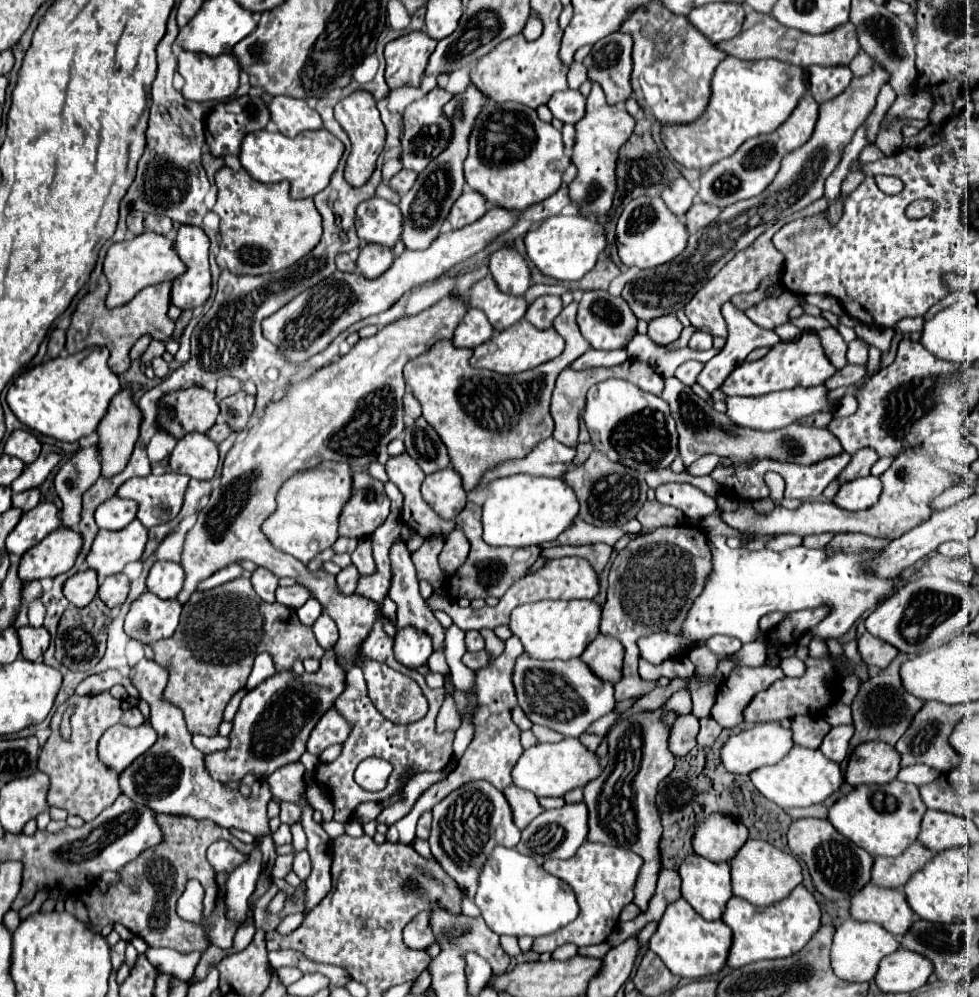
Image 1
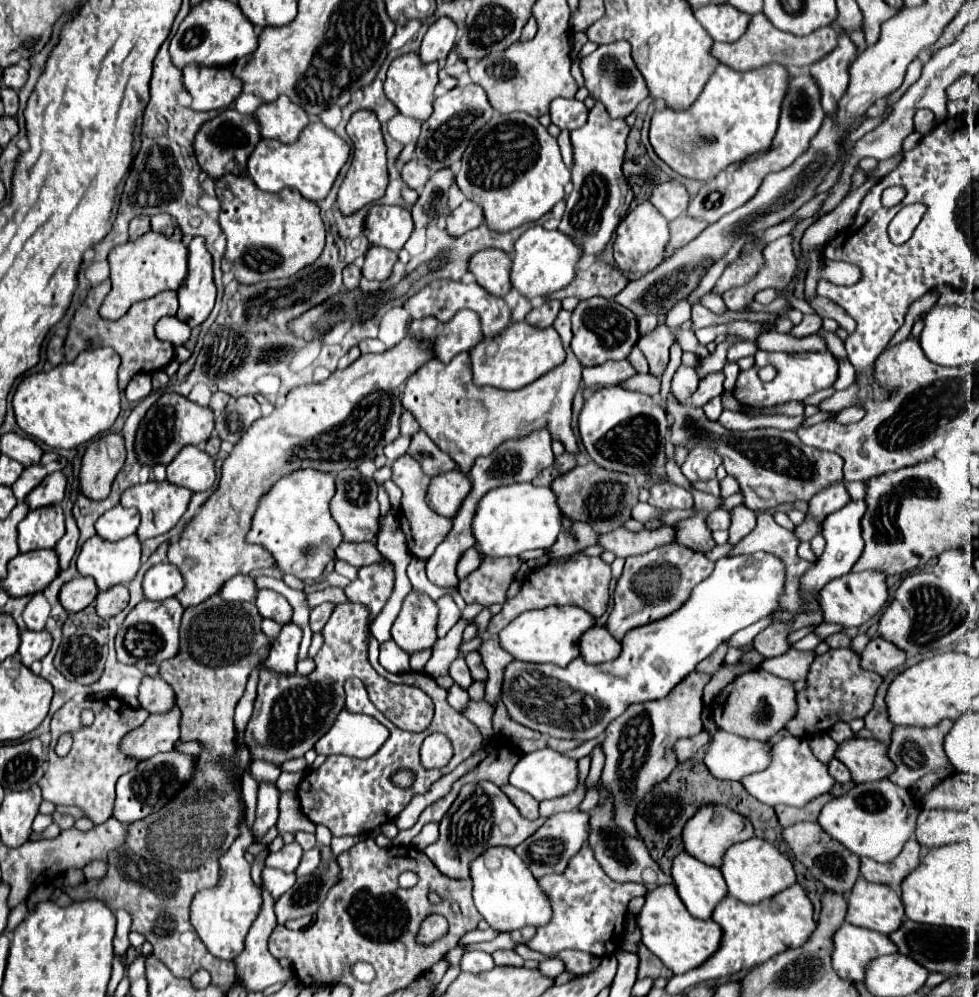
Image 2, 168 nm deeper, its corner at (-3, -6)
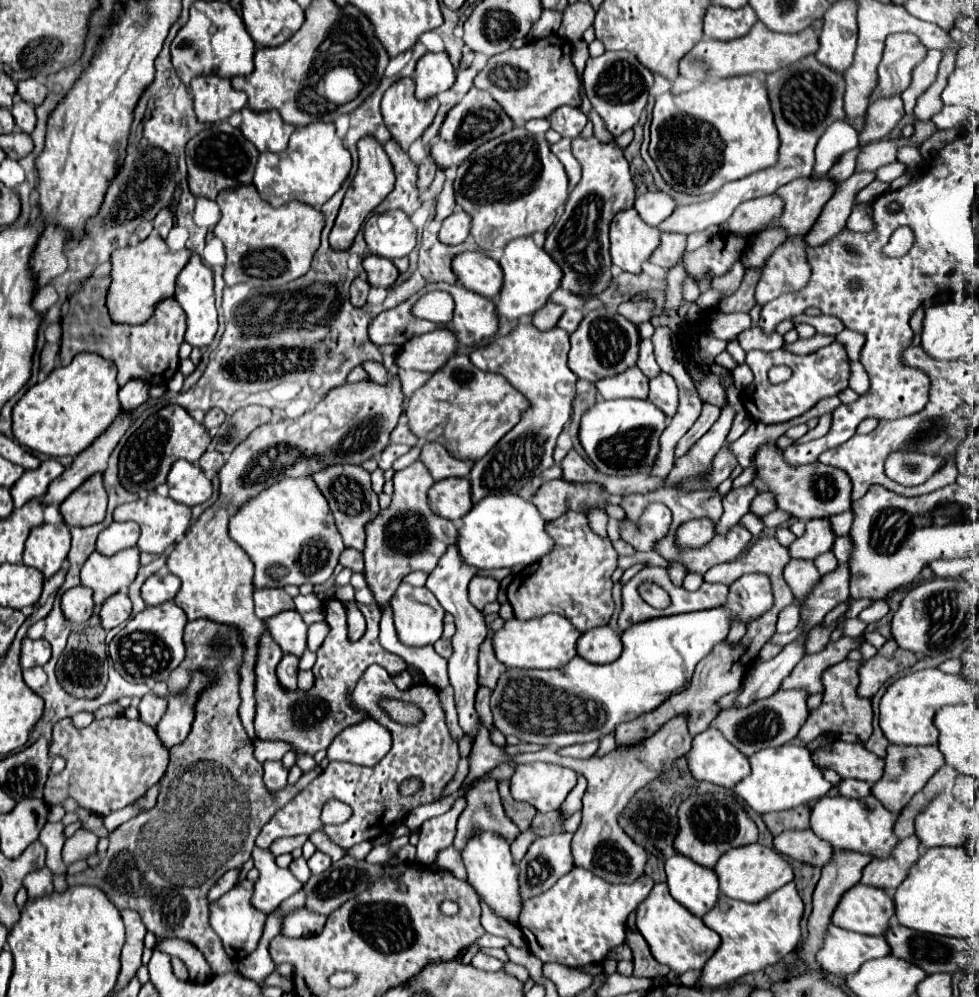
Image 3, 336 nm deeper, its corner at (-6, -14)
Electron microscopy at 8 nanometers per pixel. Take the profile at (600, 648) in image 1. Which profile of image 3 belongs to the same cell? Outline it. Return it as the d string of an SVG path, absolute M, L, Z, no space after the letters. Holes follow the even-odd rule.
M600 626L594 630L588 630L580 636L576 644L576 652L580 658L592 664L608 664L614 662L622 652L620 634L612 630L610 626Z

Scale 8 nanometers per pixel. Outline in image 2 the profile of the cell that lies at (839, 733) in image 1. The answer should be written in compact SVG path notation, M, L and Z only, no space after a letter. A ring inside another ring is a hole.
M831 758L831 762L829 762L827 766L829 766L829 774L831 774L839 784L845 784L845 782L851 780L849 770L847 770L845 764L841 764L837 758Z

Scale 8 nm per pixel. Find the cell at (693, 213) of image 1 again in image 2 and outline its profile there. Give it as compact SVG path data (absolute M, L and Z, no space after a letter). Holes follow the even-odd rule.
M679 216L677 220L669 222L669 228L671 228L669 248L671 248L671 250L677 250L677 248L689 244L689 242L695 240L707 226L709 226L709 222L693 220L691 216Z

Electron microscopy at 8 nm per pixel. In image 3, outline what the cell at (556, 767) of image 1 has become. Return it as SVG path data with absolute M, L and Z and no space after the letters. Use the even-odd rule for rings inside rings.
M546 762L520 764L510 778L512 798L532 804L538 812L550 812L560 808L574 786L574 770Z

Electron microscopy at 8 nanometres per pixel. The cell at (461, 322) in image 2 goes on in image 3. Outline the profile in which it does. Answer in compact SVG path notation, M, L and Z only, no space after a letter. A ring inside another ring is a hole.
M438 328L428 334L412 336L398 352L396 364L404 370L436 372L456 352L458 340L448 328Z

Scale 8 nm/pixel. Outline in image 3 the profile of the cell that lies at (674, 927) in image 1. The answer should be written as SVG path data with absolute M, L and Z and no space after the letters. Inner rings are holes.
M664 882L654 884L652 894L648 894L648 900L642 900L636 906L636 928L648 942L652 956L660 964L668 964L678 976L688 970L704 968L706 960L720 946L720 936L714 930L710 930L698 916L692 916L685 907L672 900Z

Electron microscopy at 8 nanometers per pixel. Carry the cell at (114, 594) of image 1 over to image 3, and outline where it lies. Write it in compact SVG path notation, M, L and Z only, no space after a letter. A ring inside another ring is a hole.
M116 592L112 594L100 610L100 620L102 620L102 628L104 630L112 630L114 626L122 624L124 620L128 620L132 612L132 604L130 598L126 596L126 592Z

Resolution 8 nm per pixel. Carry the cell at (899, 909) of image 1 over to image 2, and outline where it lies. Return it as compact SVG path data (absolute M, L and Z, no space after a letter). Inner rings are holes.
M863 878L851 890L847 922L853 926L863 926L881 934L895 932L901 926L903 902L891 886L871 884Z

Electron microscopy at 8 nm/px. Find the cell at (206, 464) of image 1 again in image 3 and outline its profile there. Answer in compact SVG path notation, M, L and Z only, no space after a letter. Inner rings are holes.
M186 460L174 462L166 484L170 488L168 496L190 508L206 502L212 496L210 480L204 476L204 472L198 466Z

